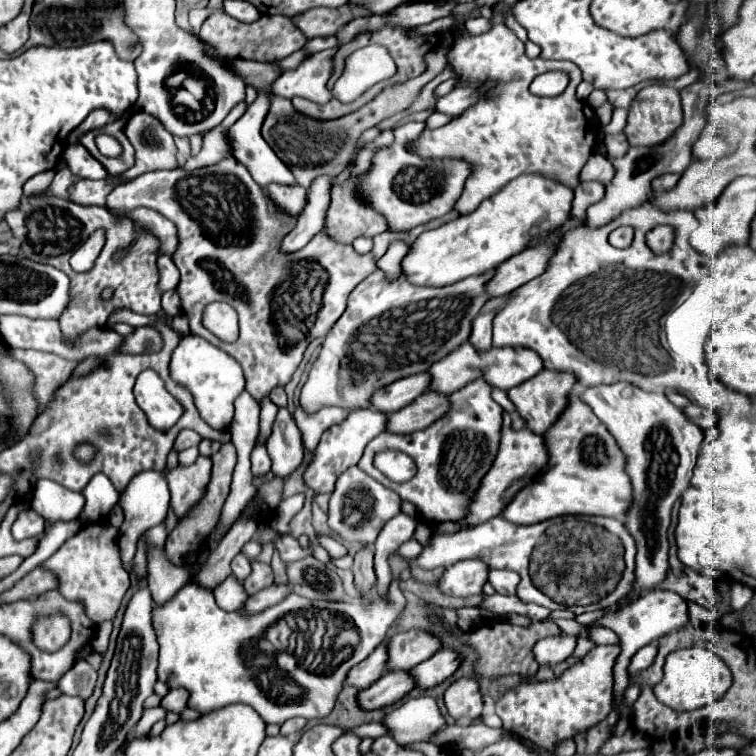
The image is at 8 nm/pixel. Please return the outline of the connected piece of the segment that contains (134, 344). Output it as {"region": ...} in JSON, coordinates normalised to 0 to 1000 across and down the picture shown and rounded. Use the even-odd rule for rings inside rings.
{"region":[[[197,431],[181,434],[179,442],[165,444],[163,452],[163,463],[168,466],[202,466],[210,460],[213,460],[213,444]]]}

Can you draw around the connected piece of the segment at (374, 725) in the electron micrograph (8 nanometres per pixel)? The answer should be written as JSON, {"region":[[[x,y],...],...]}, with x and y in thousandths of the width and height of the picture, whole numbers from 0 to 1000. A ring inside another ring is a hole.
{"region":[[[491,955],[491,958],[480,958],[475,963],[467,966],[470,971],[475,971],[478,978],[489,975],[499,976],[501,974],[512,974],[512,963],[504,955]]]}

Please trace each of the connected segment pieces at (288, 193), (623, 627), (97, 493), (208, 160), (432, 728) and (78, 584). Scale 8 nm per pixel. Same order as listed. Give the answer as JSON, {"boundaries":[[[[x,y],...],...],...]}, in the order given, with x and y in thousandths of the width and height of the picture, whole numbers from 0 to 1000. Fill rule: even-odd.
{"boundaries":[[[[358,243],[353,246],[353,254],[364,270],[369,270],[369,276],[381,283],[396,283],[403,272],[403,257],[406,251],[388,243],[388,246],[374,246],[374,243]]],[[[861,780],[858,786],[851,786],[848,791],[843,791],[840,796],[835,796],[829,804],[821,804],[816,810],[811,810],[808,815],[800,815],[798,820],[792,820],[792,825],[787,828],[800,828],[800,831],[808,831],[819,847],[821,847],[821,865],[811,881],[811,897],[813,897],[813,931],[816,931],[816,939],[819,939],[819,947],[827,947],[832,950],[835,947],[835,939],[827,939],[821,934],[821,923],[824,923],[824,915],[829,910],[829,884],[832,884],[832,876],[837,870],[837,865],[872,847],[874,841],[882,841],[888,839],[890,833],[898,833],[901,828],[906,828],[911,820],[909,820],[909,796],[903,796],[903,791],[898,791],[898,786],[888,783],[888,780]]],[[[126,627],[110,646],[110,656],[112,656],[112,669],[110,680],[104,680],[104,688],[120,688],[120,690],[131,688],[134,683],[142,683],[144,675],[157,661],[157,651],[139,627]]],[[[316,135],[303,153],[279,175],[275,175],[269,183],[267,197],[262,206],[253,206],[247,214],[241,220],[243,225],[253,228],[261,222],[278,220],[290,214],[290,212],[306,204],[306,194],[300,184],[300,172],[308,165],[313,156],[319,156],[327,146],[324,135]]],[[[554,921],[533,929],[507,952],[507,958],[517,966],[522,981],[536,987],[544,981],[567,979],[589,960],[589,952],[573,923]]],[[[142,688],[131,693],[115,693],[54,746],[57,754],[73,759],[81,788],[86,794],[107,794],[112,799],[115,815],[128,825],[152,815],[163,786],[171,778],[171,759],[163,751],[160,725],[155,717],[157,698],[147,696]]]]}

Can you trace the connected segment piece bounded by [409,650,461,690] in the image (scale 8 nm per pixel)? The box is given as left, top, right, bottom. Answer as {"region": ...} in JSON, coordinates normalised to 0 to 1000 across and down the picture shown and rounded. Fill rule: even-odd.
{"region":[[[599,860],[575,862],[567,873],[541,886],[544,897],[549,897],[549,910],[557,910],[557,913],[575,910],[604,886],[607,873],[610,873],[607,865],[602,865]]]}

